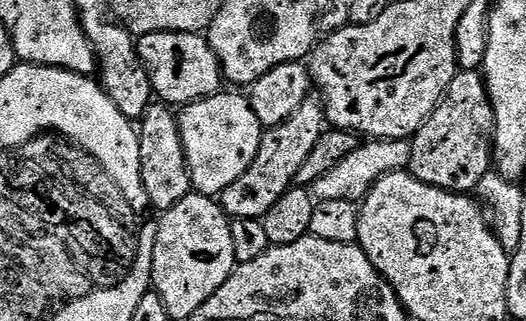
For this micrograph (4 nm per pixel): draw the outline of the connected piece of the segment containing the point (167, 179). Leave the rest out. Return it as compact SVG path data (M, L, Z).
M152 105L138 127L140 136L140 176L148 194L149 204L157 212L168 211L178 201L193 194L192 178L188 172L188 162L184 156L184 146L180 136L180 120L177 112L168 105Z

